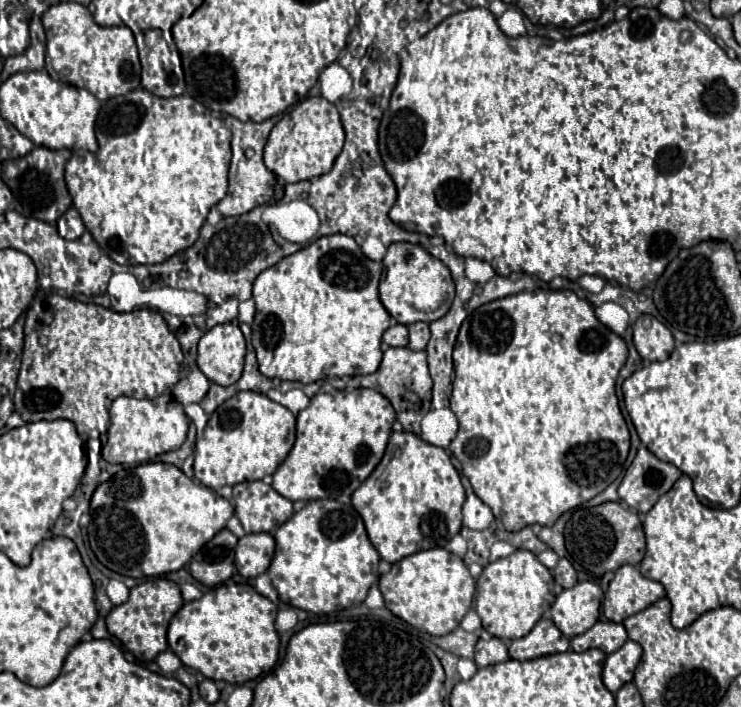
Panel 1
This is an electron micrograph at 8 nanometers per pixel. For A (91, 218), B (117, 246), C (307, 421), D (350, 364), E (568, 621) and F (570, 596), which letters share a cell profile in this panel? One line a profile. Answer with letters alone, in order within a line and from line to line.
A B
C
D
E F

